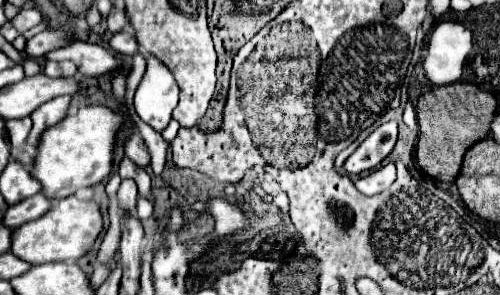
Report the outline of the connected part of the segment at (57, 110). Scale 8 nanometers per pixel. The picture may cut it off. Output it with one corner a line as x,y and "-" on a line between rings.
56,97
56,99
52,99
52,101
40,105
40,109
36,109
36,111
30,115
34,127
32,127
32,131
30,131
28,139
26,139
26,143
32,145
32,147
36,147
36,145
40,143
42,133
44,133
48,127
60,123
60,121
66,117
68,105
70,105
70,97

